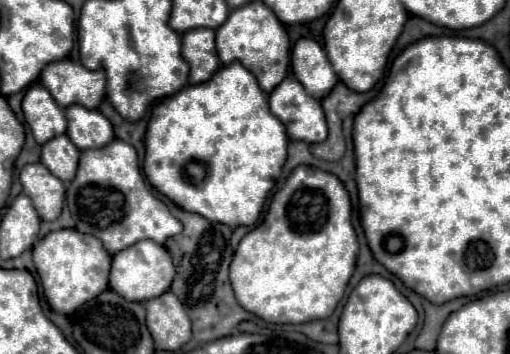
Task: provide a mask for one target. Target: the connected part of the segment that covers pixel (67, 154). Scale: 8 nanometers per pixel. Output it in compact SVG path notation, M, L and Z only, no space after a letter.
M58 135L42 145L40 161L62 181L70 181L76 175L80 151L70 143L66 135Z

